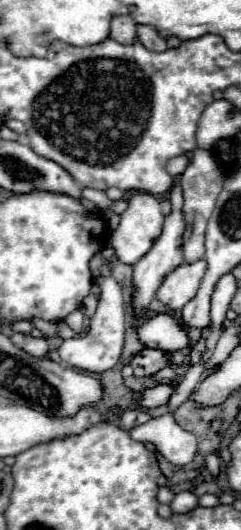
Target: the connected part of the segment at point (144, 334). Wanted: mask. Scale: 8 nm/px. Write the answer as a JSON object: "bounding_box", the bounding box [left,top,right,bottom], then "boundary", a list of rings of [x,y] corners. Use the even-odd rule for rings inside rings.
{"bounding_box":[137,312,191,352],"boundary":[[[159,312],[137,324],[137,338],[147,348],[159,348],[167,352],[189,348],[191,340],[185,326],[171,314]]]}

